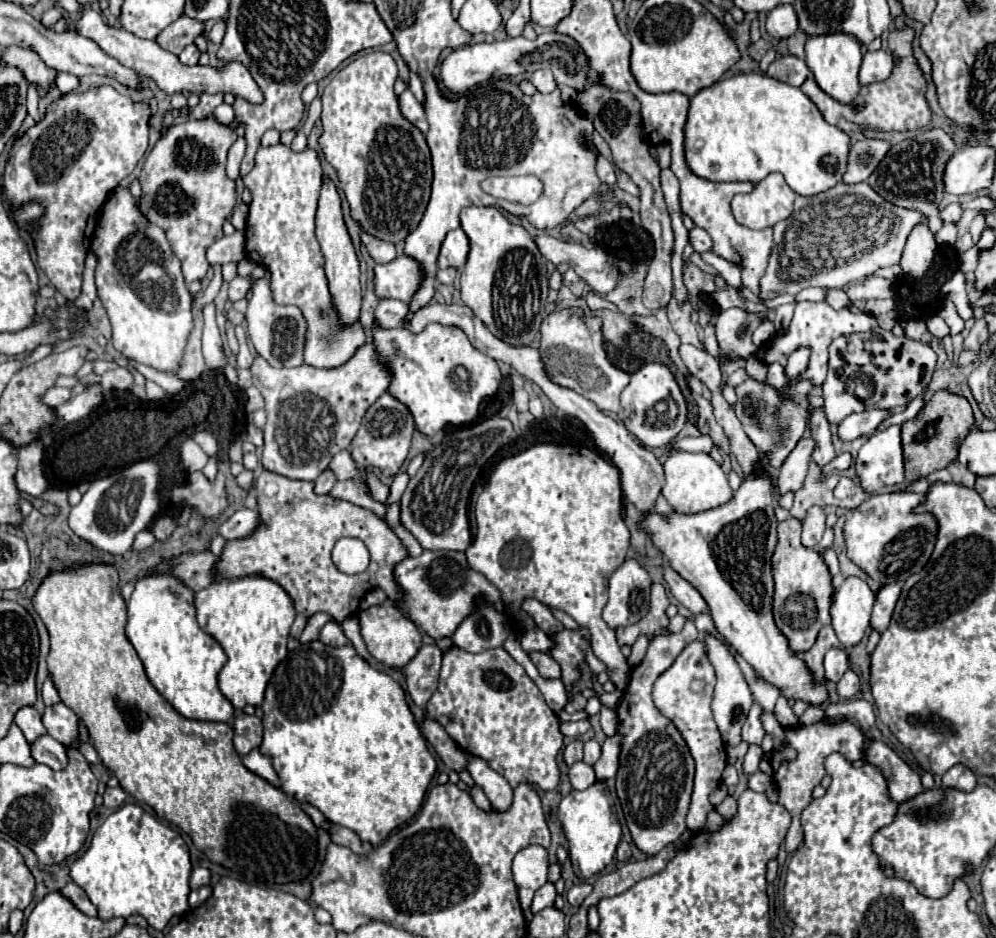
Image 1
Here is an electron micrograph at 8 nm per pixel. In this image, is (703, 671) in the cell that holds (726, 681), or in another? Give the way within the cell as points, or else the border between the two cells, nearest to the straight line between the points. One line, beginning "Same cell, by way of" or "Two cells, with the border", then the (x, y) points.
Two cells, with the border (701, 638), (706, 643), (707, 653), (716, 673), (716, 685), (710, 706), (711, 713), (721, 732), (724, 746), (727, 747)

